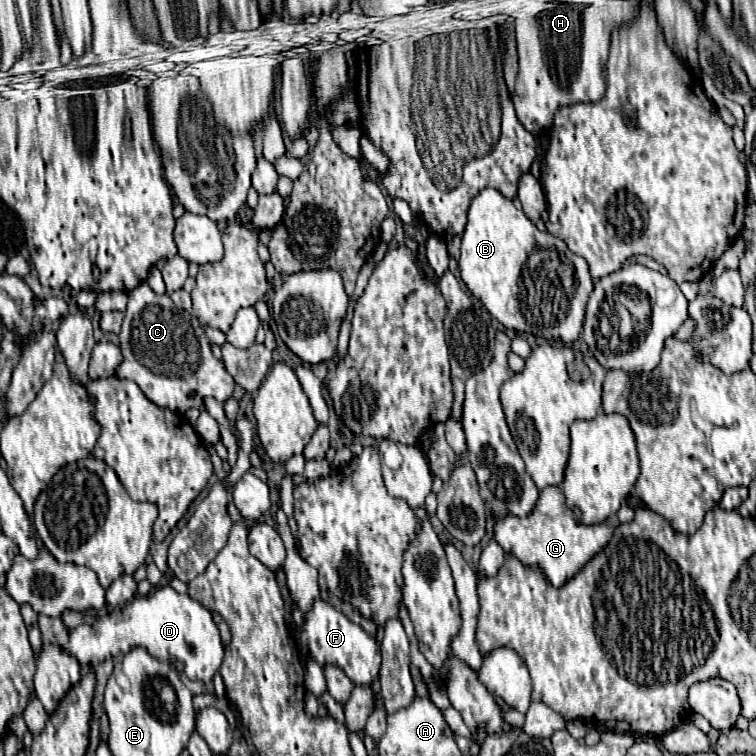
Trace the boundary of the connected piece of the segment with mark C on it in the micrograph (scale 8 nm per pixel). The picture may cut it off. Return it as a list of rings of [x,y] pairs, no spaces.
[[[147,283],[129,293],[119,341],[123,361],[115,377],[135,381],[157,407],[185,413],[191,407],[199,409],[203,397],[215,397],[219,403],[225,403],[233,393],[235,381],[223,369],[223,363],[213,357],[201,323],[191,313],[177,309],[169,295],[157,295]]]

